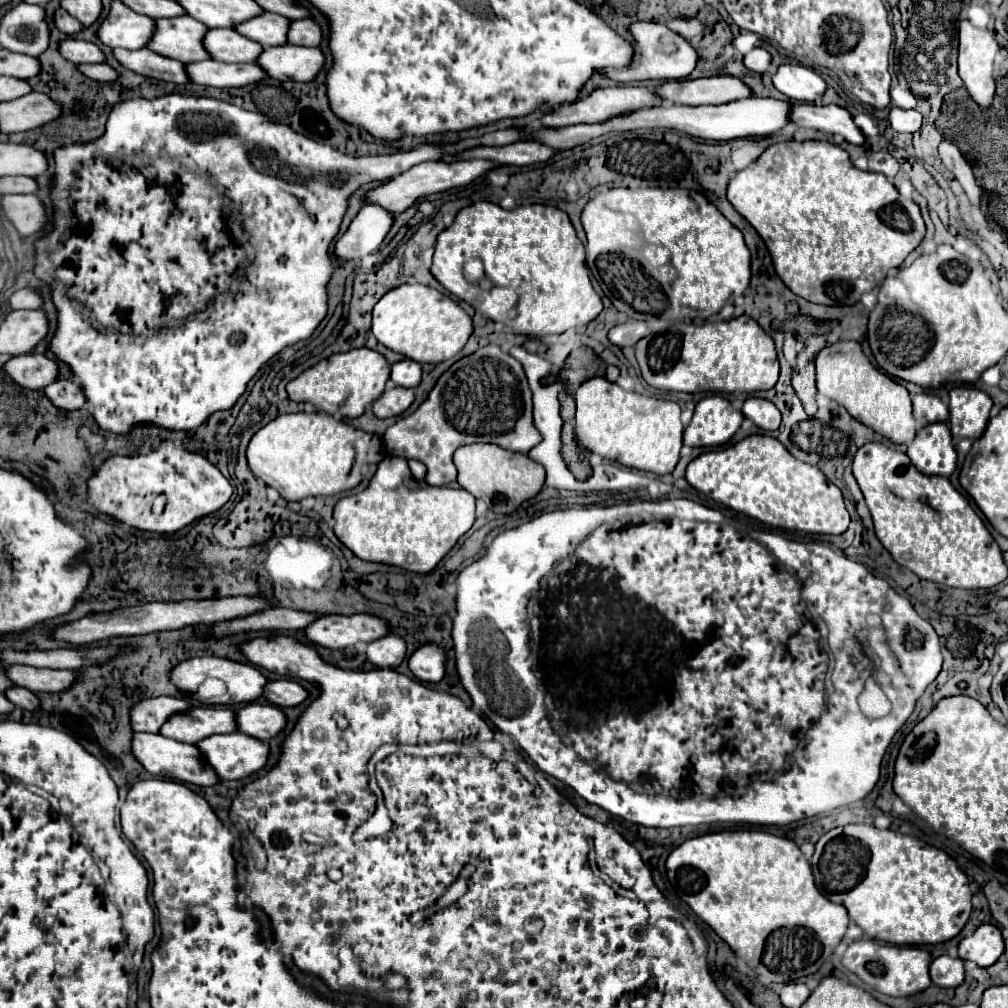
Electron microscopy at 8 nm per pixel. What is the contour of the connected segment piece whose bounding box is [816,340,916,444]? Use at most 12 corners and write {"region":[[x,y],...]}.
{"region":[[858,342],[816,356],[816,388],[902,444],[916,422],[908,390]]}

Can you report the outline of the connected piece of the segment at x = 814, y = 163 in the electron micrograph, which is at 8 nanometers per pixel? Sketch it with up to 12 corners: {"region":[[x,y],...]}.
{"region":[[830,142],[768,146],[728,200],[778,278],[856,304],[924,238]]}

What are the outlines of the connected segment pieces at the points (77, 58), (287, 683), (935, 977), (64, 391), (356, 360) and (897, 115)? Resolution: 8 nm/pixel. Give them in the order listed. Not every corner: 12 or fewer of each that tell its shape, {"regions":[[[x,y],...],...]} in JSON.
{"regions":[[[60,40],[60,54],[74,64],[104,62],[96,44]],[[270,680],[264,698],[298,706],[308,692],[292,680]],[[940,956],[930,964],[930,978],[942,988],[964,982],[964,962]],[[56,380],[44,394],[60,410],[78,410],[86,398],[76,382]],[[334,354],[288,382],[294,402],[358,418],[384,392],[388,362]],[[892,108],[890,126],[896,132],[920,130],[922,116],[916,110]]]}

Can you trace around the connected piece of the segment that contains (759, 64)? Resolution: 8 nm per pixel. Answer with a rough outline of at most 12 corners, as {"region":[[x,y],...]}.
{"region":[[764,48],[744,56],[746,68],[764,74],[772,56]]}

